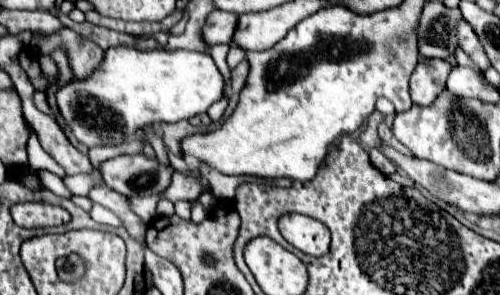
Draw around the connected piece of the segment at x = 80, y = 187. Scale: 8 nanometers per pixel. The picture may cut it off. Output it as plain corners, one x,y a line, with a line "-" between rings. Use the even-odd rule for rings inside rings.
95,166
91,174
77,174
77,176
67,176
63,178
63,182
67,184
67,188
75,194
75,196
89,196
89,190
105,184
101,178
99,168

